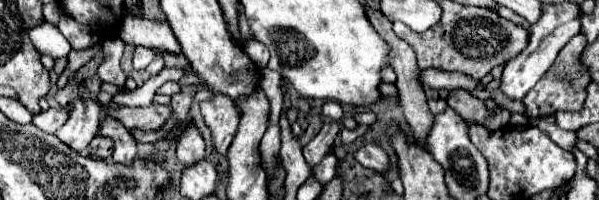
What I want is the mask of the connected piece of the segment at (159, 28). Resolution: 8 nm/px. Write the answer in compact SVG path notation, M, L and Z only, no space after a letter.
M125 16L119 28L119 36L127 44L141 44L155 52L155 60L147 66L149 76L155 76L165 68L163 54L181 54L181 46L167 22L151 22Z

